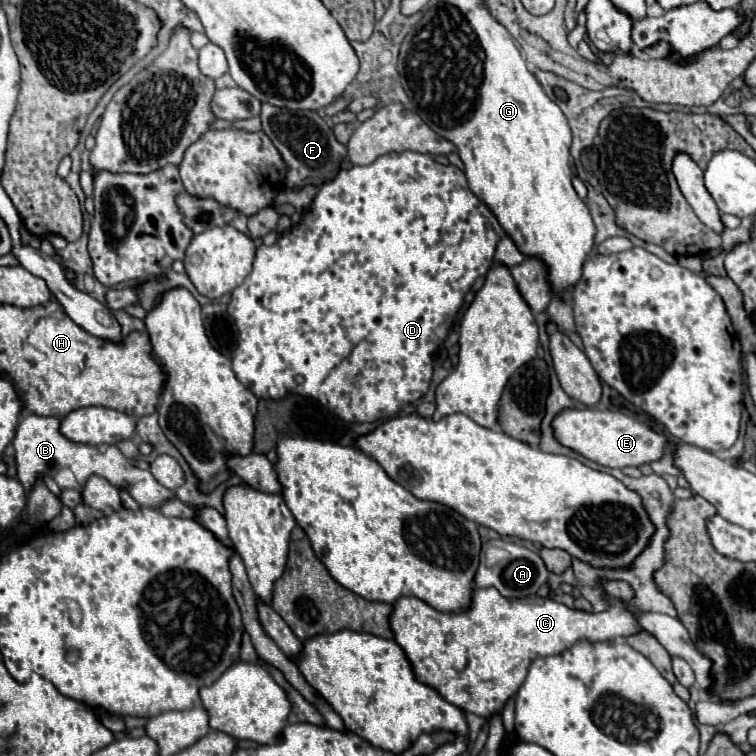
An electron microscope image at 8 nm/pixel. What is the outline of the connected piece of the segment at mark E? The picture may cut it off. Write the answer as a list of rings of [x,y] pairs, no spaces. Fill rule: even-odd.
[[[567,408],[553,420],[557,440],[583,454],[585,458],[607,466],[607,468],[625,468],[625,466],[641,466],[661,460],[669,440],[663,432],[657,432],[645,422],[639,422],[633,416],[627,416],[617,410],[597,410],[597,408]]]

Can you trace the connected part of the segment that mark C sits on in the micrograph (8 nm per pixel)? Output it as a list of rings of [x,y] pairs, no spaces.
[[[477,588],[473,592],[473,606],[459,614],[439,612],[413,596],[401,598],[393,606],[391,628],[395,632],[397,644],[405,650],[409,662],[413,664],[413,672],[419,682],[437,688],[445,700],[459,706],[461,710],[483,718],[491,718],[493,714],[499,714],[505,702],[517,694],[519,686],[527,676],[529,664],[535,658],[561,654],[563,650],[571,648],[579,640],[597,644],[597,642],[613,642],[617,638],[625,640],[627,636],[643,632],[637,614],[631,612],[625,604],[613,604],[603,612],[583,612],[583,610],[567,608],[565,604],[555,602],[551,598],[541,598],[537,594],[533,596],[533,600],[531,598],[509,600],[501,596],[497,588]]]

